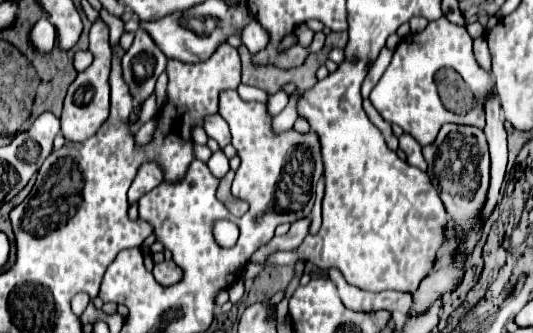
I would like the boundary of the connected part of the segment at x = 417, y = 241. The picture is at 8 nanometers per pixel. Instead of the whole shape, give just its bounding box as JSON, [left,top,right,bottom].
[268,62,446,292]

